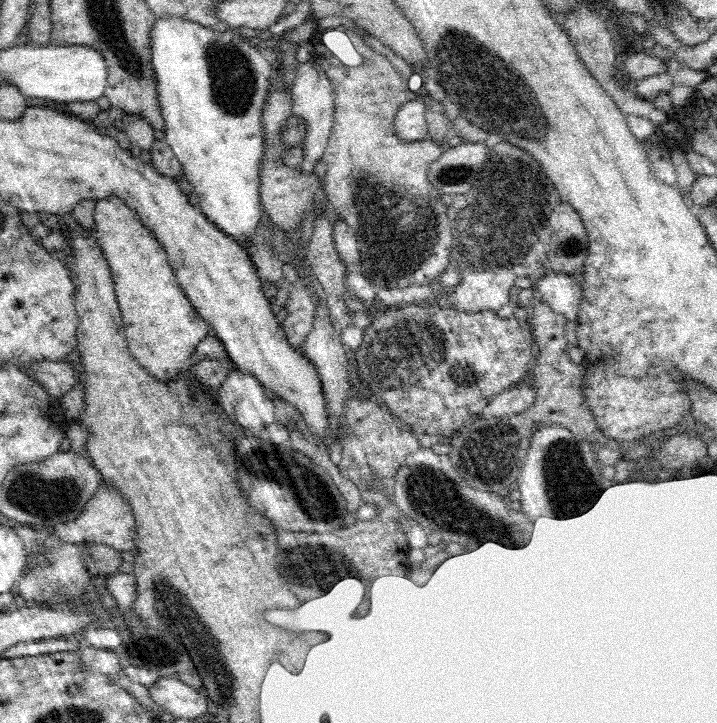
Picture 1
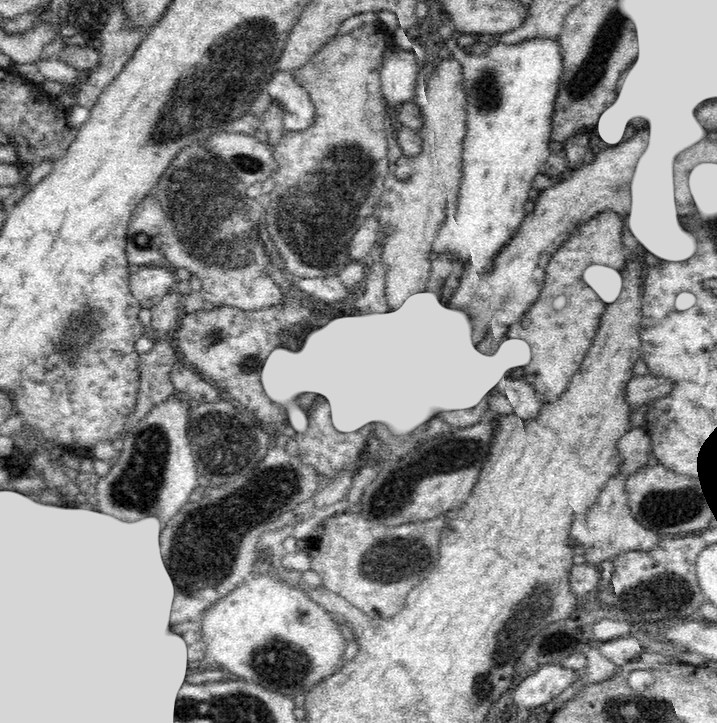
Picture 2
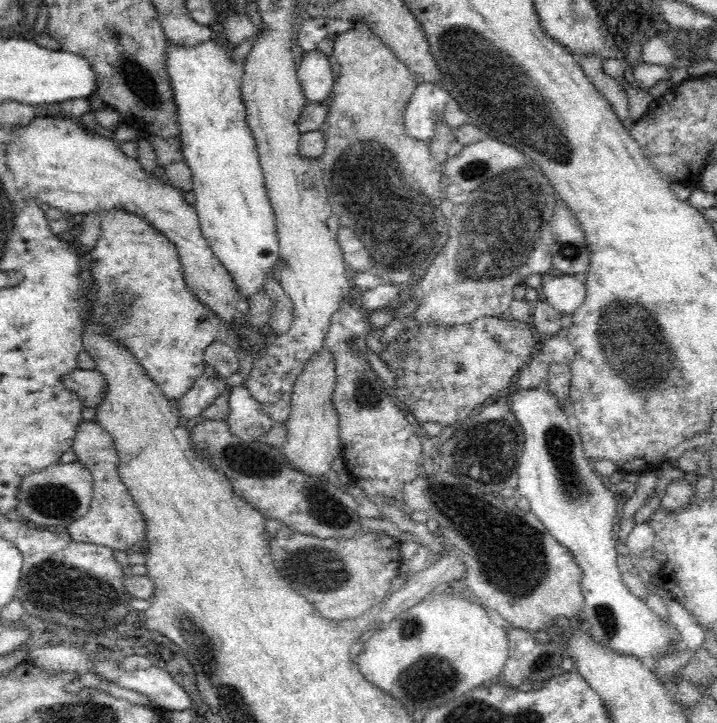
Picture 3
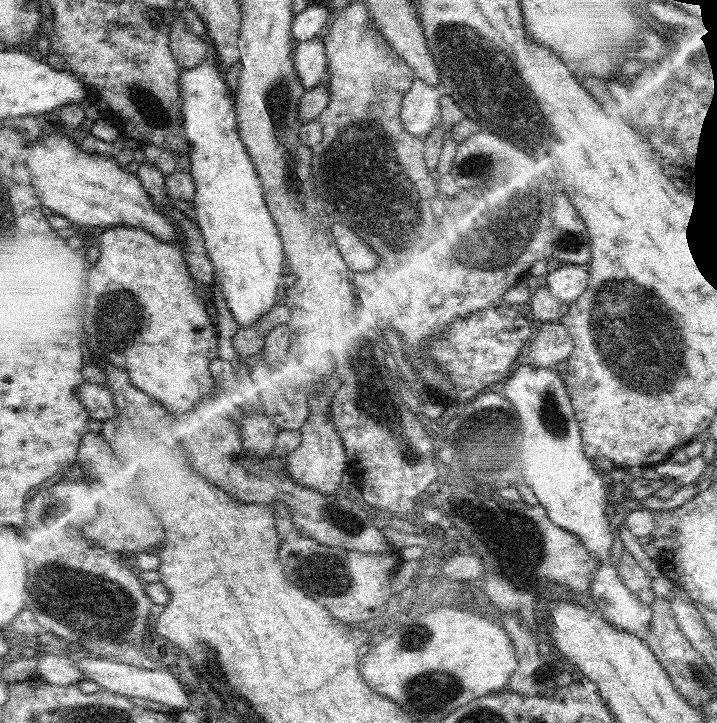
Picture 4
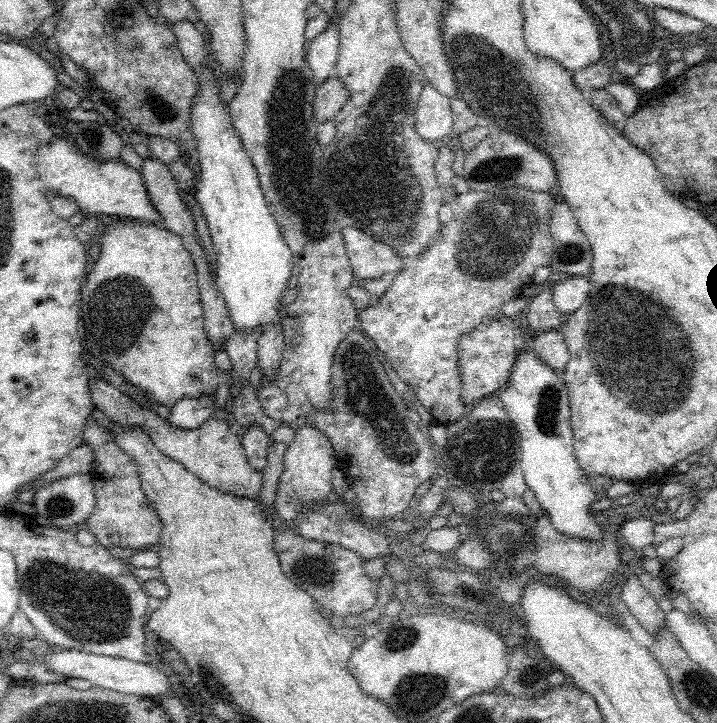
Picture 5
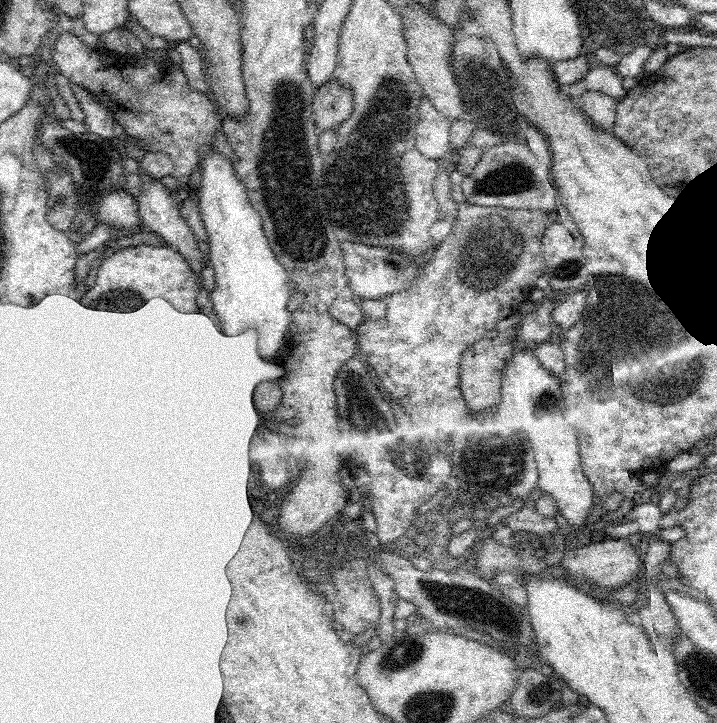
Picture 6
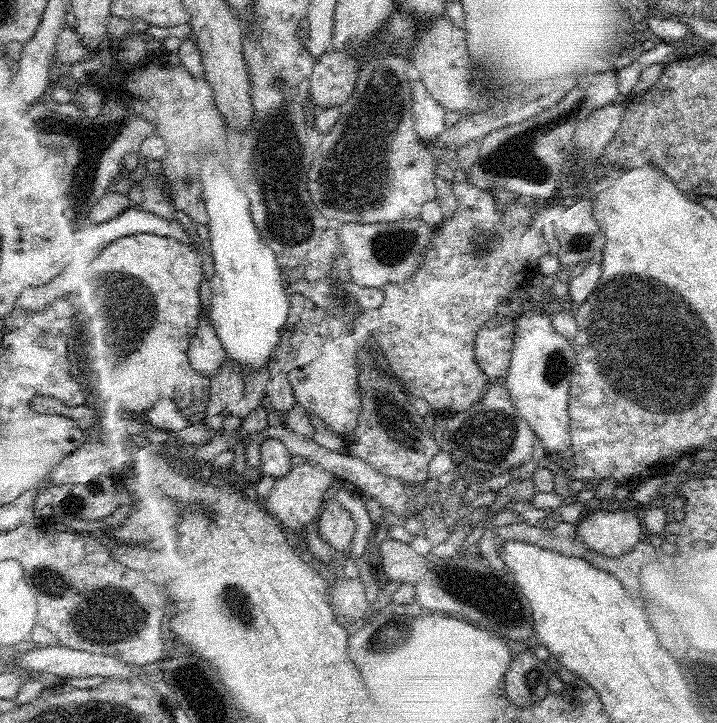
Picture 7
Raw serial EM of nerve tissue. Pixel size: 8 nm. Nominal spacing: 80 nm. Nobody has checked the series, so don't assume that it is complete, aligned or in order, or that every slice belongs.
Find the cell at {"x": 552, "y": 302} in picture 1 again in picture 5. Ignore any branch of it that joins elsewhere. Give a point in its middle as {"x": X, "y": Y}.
{"x": 569, "y": 296}

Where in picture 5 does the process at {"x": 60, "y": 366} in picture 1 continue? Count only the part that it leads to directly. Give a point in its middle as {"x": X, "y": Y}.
{"x": 215, "y": 453}

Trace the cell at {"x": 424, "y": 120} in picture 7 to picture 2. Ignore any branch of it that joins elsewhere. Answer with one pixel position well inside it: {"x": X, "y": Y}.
{"x": 299, "y": 112}

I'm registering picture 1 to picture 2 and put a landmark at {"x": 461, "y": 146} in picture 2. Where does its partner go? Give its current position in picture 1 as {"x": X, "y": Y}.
{"x": 258, "y": 138}

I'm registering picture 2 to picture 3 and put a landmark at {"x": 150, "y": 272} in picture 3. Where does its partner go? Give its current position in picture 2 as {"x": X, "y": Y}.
{"x": 569, "y": 280}

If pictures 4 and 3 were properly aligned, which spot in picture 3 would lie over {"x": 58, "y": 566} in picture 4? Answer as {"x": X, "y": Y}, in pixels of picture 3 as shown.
{"x": 50, "y": 562}

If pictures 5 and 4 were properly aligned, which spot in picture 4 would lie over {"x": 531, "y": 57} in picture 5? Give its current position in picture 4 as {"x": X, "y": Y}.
{"x": 523, "y": 52}

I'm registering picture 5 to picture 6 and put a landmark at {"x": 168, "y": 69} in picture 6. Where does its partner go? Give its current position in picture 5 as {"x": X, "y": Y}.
{"x": 172, "y": 54}

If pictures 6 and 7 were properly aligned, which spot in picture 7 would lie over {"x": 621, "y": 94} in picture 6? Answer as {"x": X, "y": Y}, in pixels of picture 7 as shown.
{"x": 622, "y": 105}

